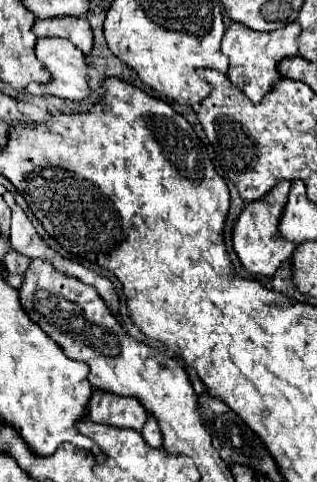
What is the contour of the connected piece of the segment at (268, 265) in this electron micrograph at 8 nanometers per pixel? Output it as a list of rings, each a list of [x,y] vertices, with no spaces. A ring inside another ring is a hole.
[[[278,181],[264,197],[256,199],[256,201],[246,201],[242,213],[238,215],[238,219],[232,225],[232,245],[234,251],[240,259],[240,263],[244,265],[244,269],[252,275],[268,275],[272,277],[276,273],[276,269],[280,267],[280,263],[290,261],[292,251],[296,249],[294,243],[280,239],[278,233],[274,233],[278,217],[282,215],[282,209],[286,205],[286,197],[288,197],[288,189],[290,189],[290,181]]]

